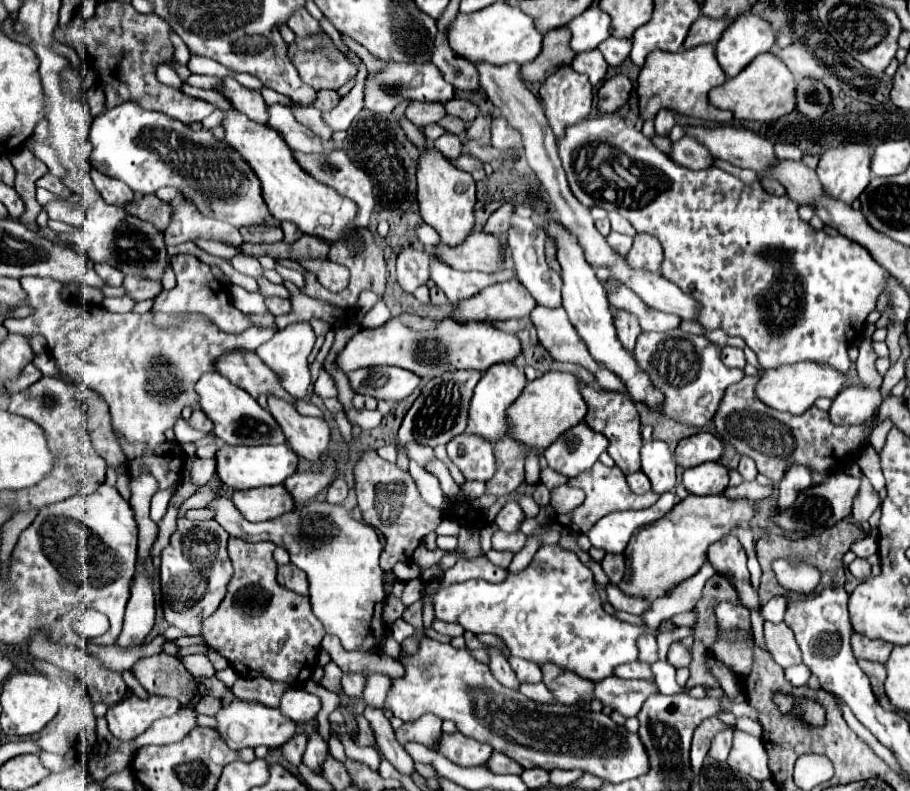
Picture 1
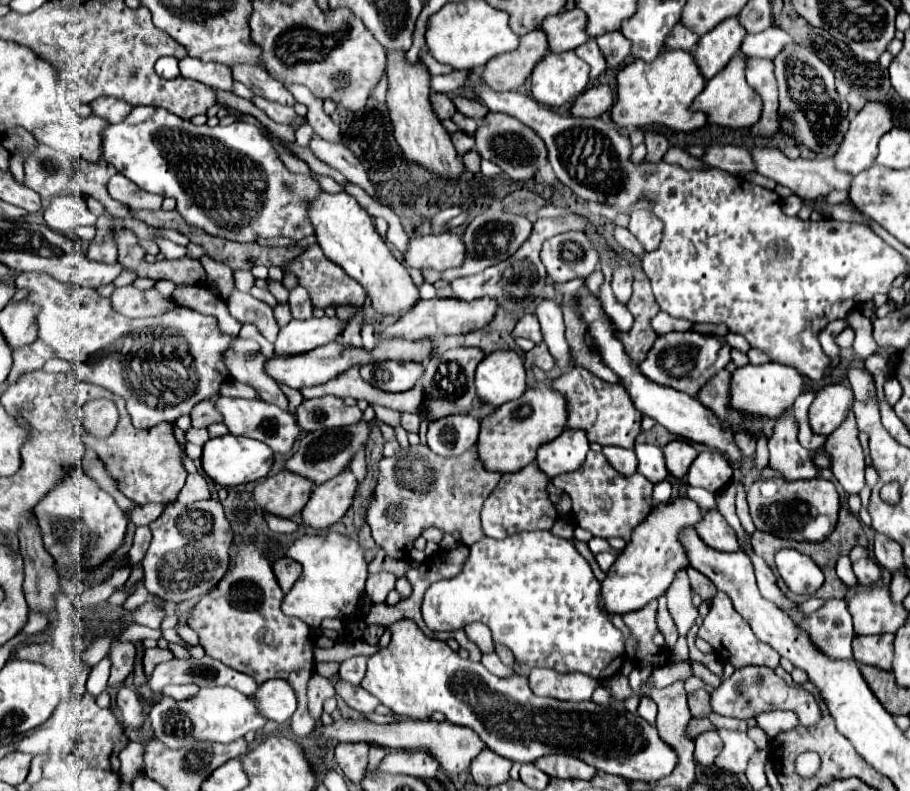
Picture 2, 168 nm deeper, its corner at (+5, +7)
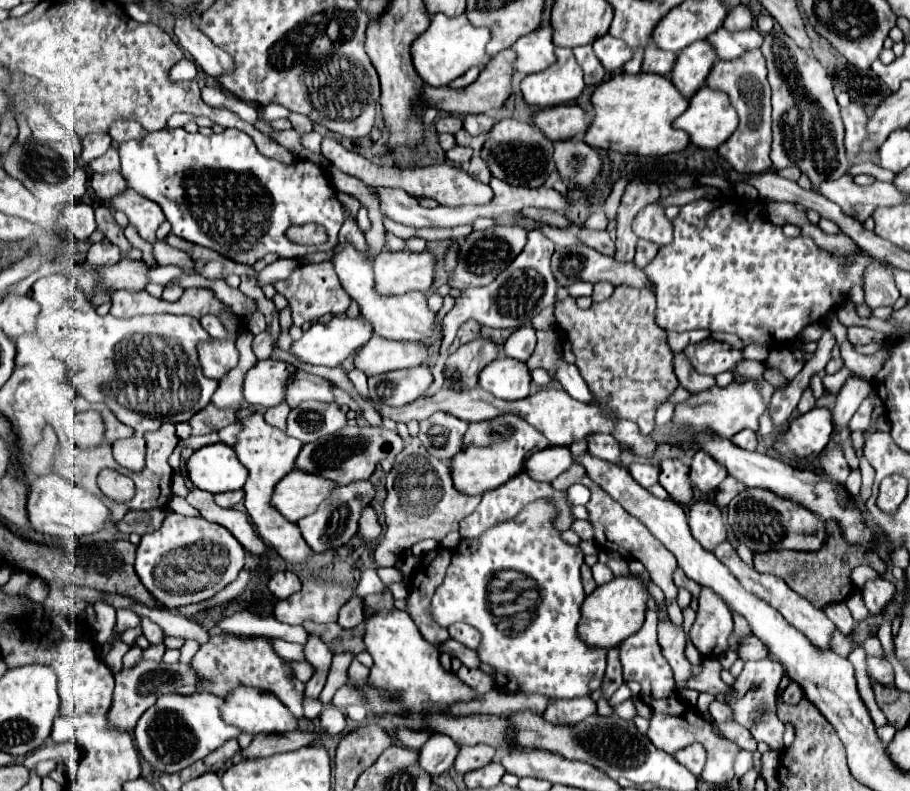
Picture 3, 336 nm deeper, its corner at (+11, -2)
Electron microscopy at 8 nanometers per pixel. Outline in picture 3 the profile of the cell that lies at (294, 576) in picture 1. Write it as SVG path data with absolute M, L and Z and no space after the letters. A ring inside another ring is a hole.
M282 570L282 572L274 572L272 578L268 580L268 588L270 592L282 600L282 598L288 598L292 596L294 592L300 590L300 578L292 572L292 570Z

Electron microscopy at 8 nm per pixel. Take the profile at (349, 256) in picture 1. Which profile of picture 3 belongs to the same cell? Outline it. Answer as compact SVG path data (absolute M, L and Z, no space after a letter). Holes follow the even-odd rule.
M320 262L320 264L302 264L292 272L288 280L276 282L274 288L290 302L292 320L296 326L302 326L304 322L312 322L324 314L338 314L346 312L350 306L350 296L344 292L332 262Z

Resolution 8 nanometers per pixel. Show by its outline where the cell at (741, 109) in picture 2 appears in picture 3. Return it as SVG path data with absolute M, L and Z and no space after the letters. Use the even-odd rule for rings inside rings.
M702 86L690 98L688 110L672 126L684 130L698 148L718 148L736 130L738 114L726 94Z

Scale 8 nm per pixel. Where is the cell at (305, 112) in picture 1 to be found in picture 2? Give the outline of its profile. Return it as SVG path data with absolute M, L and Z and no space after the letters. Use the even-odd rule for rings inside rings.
M236 65L236 67L232 67L232 75L234 75L234 81L244 83L256 95L260 95L260 97L264 97L268 101L276 101L276 103L290 105L290 107L296 105L296 99L292 97L292 93L288 93L286 87L278 79L270 77L260 67L254 67L254 65Z

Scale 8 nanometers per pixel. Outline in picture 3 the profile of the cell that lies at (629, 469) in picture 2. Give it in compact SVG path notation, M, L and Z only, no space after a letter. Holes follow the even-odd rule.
M592 434L592 438L586 438L586 442L592 456L608 462L620 462L620 444L610 434Z

